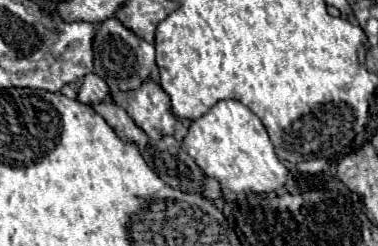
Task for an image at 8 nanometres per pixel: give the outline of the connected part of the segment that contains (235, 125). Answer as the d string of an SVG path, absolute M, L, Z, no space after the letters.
M237 100L217 102L205 116L191 122L183 138L183 150L199 164L199 168L215 178L223 190L233 192L273 192L287 180L289 170L275 156L273 144L261 120Z

